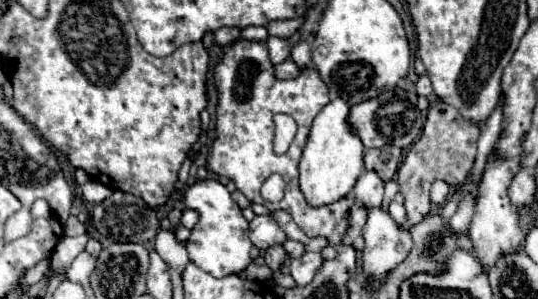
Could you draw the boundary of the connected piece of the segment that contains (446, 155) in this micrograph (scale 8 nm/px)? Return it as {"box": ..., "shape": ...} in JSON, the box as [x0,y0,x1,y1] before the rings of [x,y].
{"box":[397,101,479,229],"shape":[[[435,101],[429,107],[429,115],[425,121],[425,129],[419,141],[409,147],[405,161],[401,163],[397,171],[397,183],[399,191],[405,195],[405,209],[407,209],[407,225],[401,225],[403,229],[411,229],[413,225],[421,223],[425,215],[429,213],[429,189],[433,181],[441,179],[451,187],[457,187],[465,181],[467,173],[473,167],[475,153],[477,153],[477,139],[479,139],[479,127],[467,125],[459,111],[443,101]]]}

